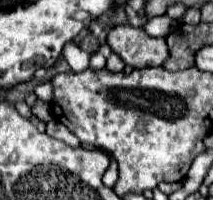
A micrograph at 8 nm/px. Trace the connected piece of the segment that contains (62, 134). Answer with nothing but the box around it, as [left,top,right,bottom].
[46,120,81,148]

